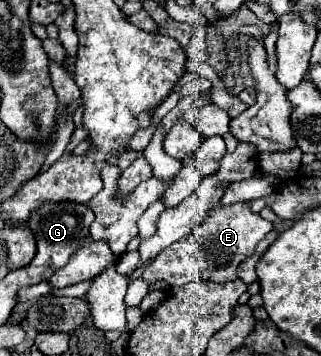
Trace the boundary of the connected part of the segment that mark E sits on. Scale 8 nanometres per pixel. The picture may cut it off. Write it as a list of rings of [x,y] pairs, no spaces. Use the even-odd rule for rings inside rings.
[[[247,202],[221,206],[217,204],[203,224],[195,226],[185,238],[177,240],[165,252],[161,252],[143,272],[145,282],[167,282],[169,286],[185,286],[189,282],[213,280],[229,282],[235,280],[235,270],[241,262],[253,256],[259,240],[271,232],[273,224],[263,220],[259,214],[251,212]]]

